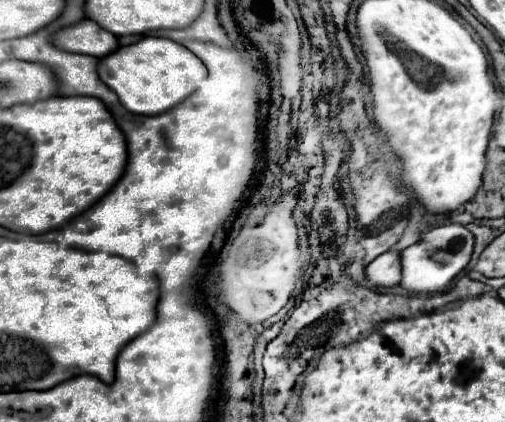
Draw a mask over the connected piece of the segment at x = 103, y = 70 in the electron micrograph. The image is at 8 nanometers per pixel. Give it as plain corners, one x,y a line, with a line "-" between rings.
142,37
138,43
118,47
98,63
100,79
118,95
120,103
136,115
158,115
176,107
206,79
206,67
192,51
162,37

